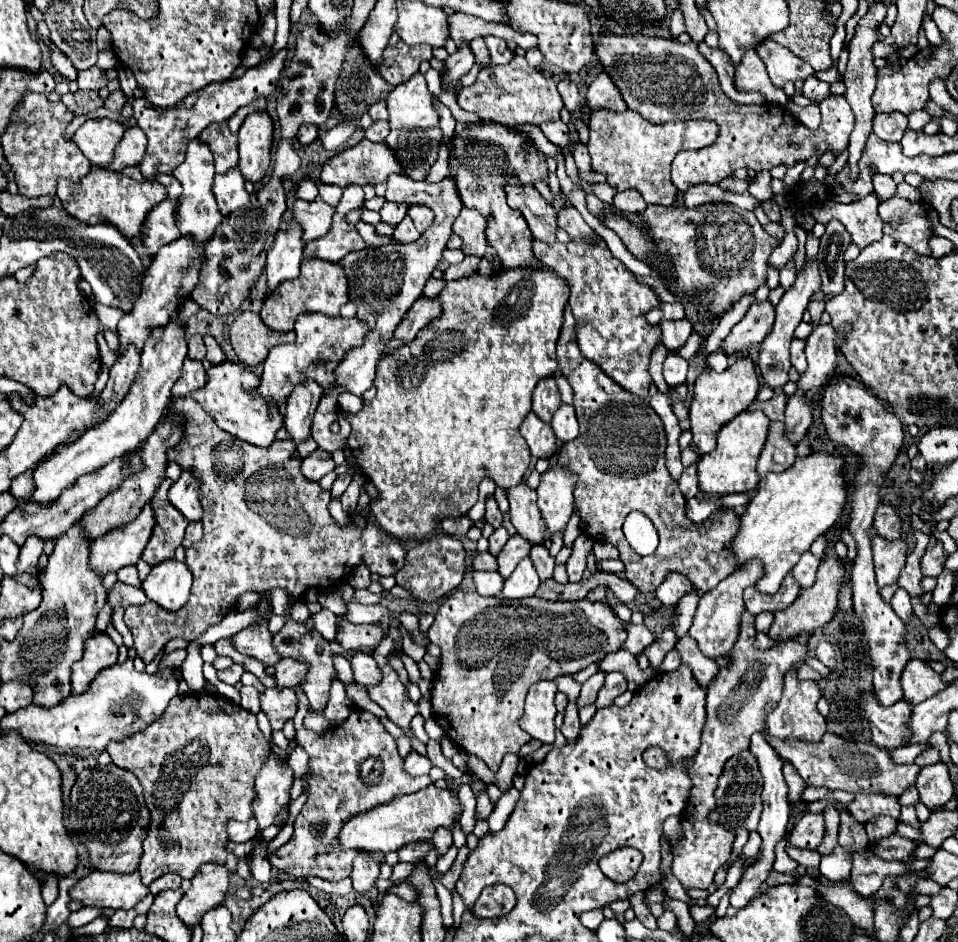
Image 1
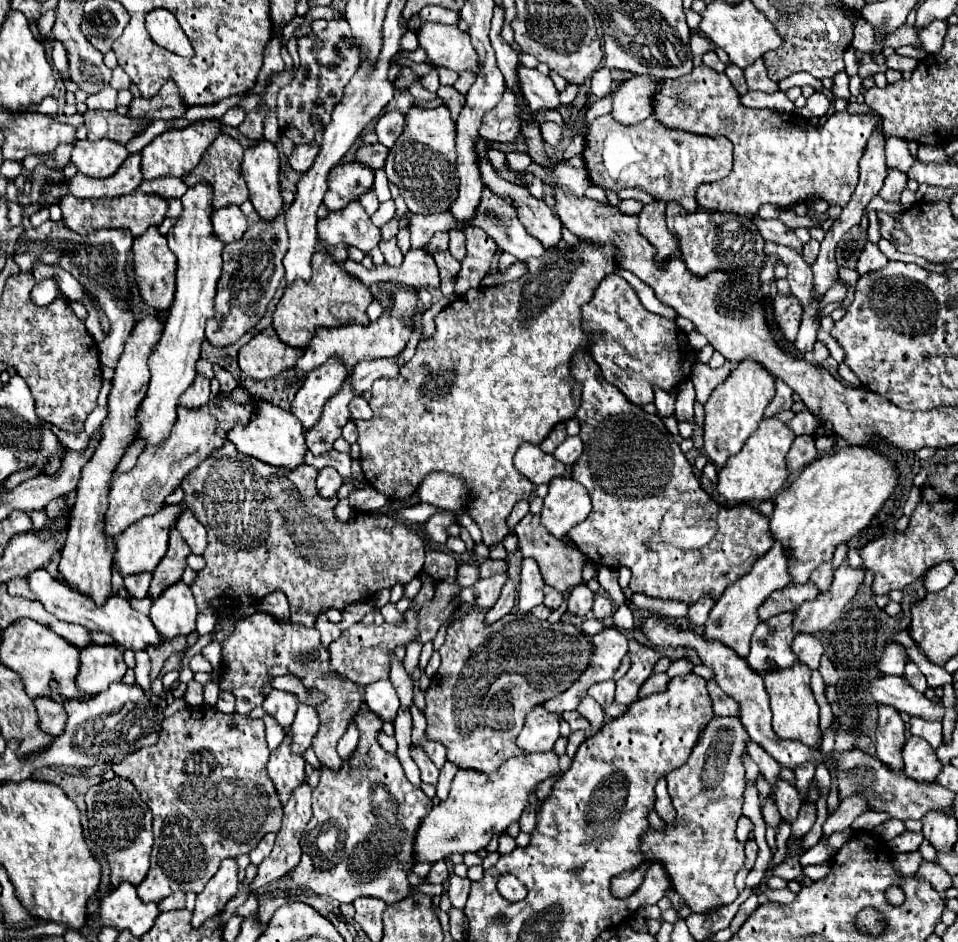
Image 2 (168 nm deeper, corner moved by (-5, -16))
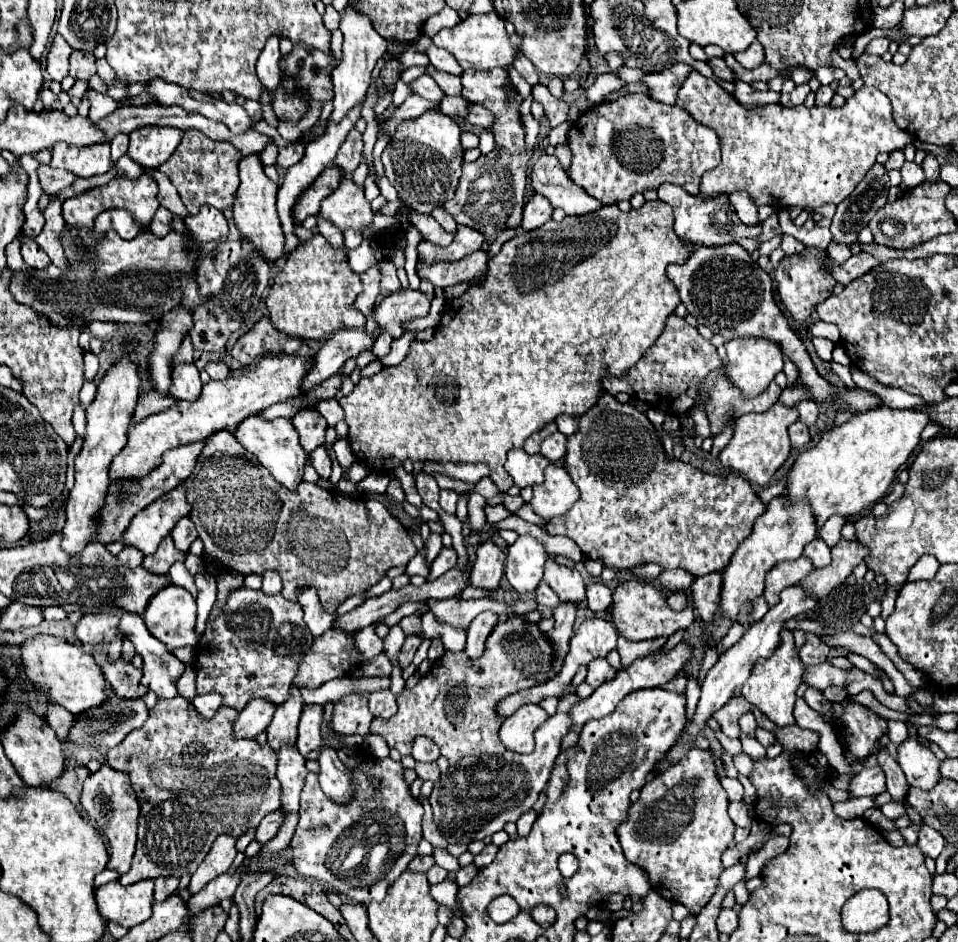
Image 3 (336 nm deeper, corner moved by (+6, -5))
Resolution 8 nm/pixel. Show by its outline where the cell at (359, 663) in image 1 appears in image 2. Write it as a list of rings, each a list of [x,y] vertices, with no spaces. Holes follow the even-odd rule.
[[[377,680],[365,688],[367,706],[385,722],[393,722],[399,710],[399,696],[389,680]]]

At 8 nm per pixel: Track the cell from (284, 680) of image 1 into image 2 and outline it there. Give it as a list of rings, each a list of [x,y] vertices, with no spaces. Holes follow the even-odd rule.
[[[271,690],[263,702],[263,710],[273,716],[285,730],[293,724],[295,712],[297,712],[297,700],[295,696],[283,692],[283,690]]]

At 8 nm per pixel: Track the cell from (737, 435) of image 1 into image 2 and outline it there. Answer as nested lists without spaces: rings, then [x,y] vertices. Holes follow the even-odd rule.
[[[777,418],[761,420],[759,428],[747,438],[741,452],[731,456],[723,466],[723,470],[719,472],[719,484],[717,484],[719,494],[729,502],[757,502],[757,500],[763,502],[773,498],[789,478],[785,458],[793,440],[795,434],[785,422]]]

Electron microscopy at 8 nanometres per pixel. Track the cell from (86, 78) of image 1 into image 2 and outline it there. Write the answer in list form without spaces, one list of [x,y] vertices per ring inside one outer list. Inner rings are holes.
[[[111,86],[103,88],[101,92],[87,98],[89,110],[115,110],[117,108],[117,90]]]

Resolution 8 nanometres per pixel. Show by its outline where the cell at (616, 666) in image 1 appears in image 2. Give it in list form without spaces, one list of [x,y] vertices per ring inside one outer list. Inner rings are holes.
[[[653,674],[641,688],[639,692],[639,698],[647,698],[649,694],[655,694],[655,692],[663,692],[667,690],[667,684],[669,684],[669,676],[667,674]]]

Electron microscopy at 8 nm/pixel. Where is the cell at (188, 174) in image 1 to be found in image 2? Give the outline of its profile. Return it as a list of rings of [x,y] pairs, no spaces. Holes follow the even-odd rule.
[[[197,184],[181,198],[183,210],[169,230],[169,248],[177,256],[177,292],[175,302],[167,314],[165,328],[159,344],[149,356],[151,382],[147,396],[139,408],[139,436],[151,446],[167,440],[169,430],[177,418],[177,400],[191,386],[195,378],[195,362],[205,340],[205,322],[215,316],[215,286],[221,276],[221,250],[223,242],[215,240],[211,232],[211,186]]]

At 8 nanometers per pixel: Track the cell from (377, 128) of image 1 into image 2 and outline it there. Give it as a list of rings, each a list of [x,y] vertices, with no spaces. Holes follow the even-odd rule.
[[[365,144],[365,146],[359,146],[357,148],[357,152],[355,152],[355,160],[357,162],[361,162],[361,164],[365,164],[365,166],[369,166],[371,170],[379,170],[379,168],[383,168],[383,164],[385,164],[385,158],[387,158],[387,148],[383,146],[383,144]]]

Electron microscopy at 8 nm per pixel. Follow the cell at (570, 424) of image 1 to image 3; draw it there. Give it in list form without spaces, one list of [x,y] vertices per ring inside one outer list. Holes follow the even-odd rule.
[[[556,431],[556,433],[552,433],[550,437],[546,437],[544,443],[542,443],[540,453],[542,453],[544,457],[548,457],[550,461],[562,459],[562,457],[566,455],[566,435],[560,433],[560,431]]]

